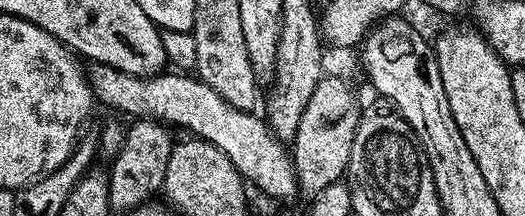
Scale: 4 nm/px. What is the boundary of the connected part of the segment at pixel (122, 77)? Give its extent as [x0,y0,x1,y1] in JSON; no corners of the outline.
[86,62,297,198]

